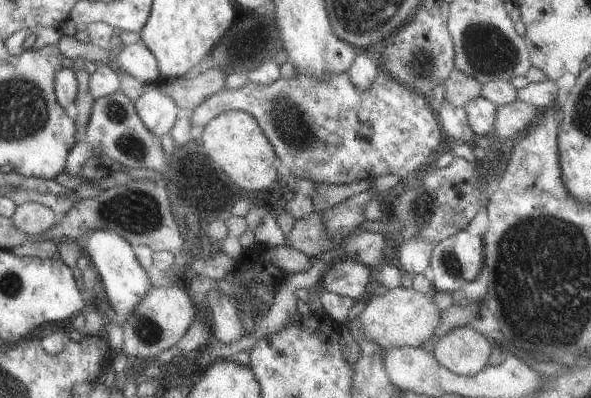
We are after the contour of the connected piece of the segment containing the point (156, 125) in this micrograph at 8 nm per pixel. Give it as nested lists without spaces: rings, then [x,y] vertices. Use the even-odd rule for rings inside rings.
[[[157,89],[144,92],[137,99],[135,108],[143,125],[159,139],[174,127],[180,110],[171,97],[167,97]]]

